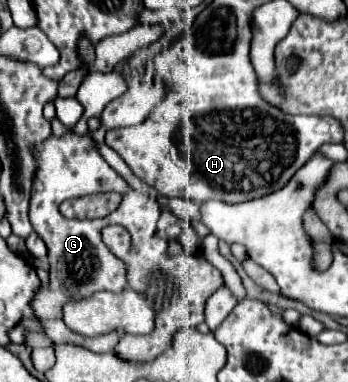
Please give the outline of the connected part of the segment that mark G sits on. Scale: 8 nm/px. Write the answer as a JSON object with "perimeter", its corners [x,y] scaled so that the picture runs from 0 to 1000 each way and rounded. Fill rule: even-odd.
{"perimeter":[[[195,343],[172,364],[144,359],[103,395],[109,448],[98,463],[92,521],[86,521],[86,584],[138,647],[144,709],[138,709],[138,741],[115,746],[103,772],[92,777],[92,830],[121,851],[144,893],[161,893],[161,898],[184,893],[195,903],[236,903],[259,919],[287,919],[287,914],[328,914],[333,898],[345,893],[345,866],[316,866],[310,877],[293,877],[293,882],[241,887],[236,877],[195,866],[190,846],[178,840],[178,804],[184,793],[195,793],[195,783],[253,783],[253,772],[270,772],[282,762],[345,767],[351,757],[368,757],[368,694],[351,678],[339,678],[293,631],[293,599],[310,589],[351,589],[374,610],[391,610],[391,594],[420,589],[414,558],[420,558],[425,516],[368,495],[356,505],[345,542],[299,573],[213,579],[213,573],[178,568],[178,558],[167,552],[172,531],[213,516],[213,484],[241,484],[241,500],[253,505],[253,463],[287,463],[287,484],[368,484],[276,401],[264,374],[270,374],[264,359],[253,353],[224,359],[207,343]],[[115,589],[121,589],[121,610],[115,610]],[[218,709],[316,709],[316,715],[287,715],[287,730],[241,730],[241,720],[218,720]]]}

